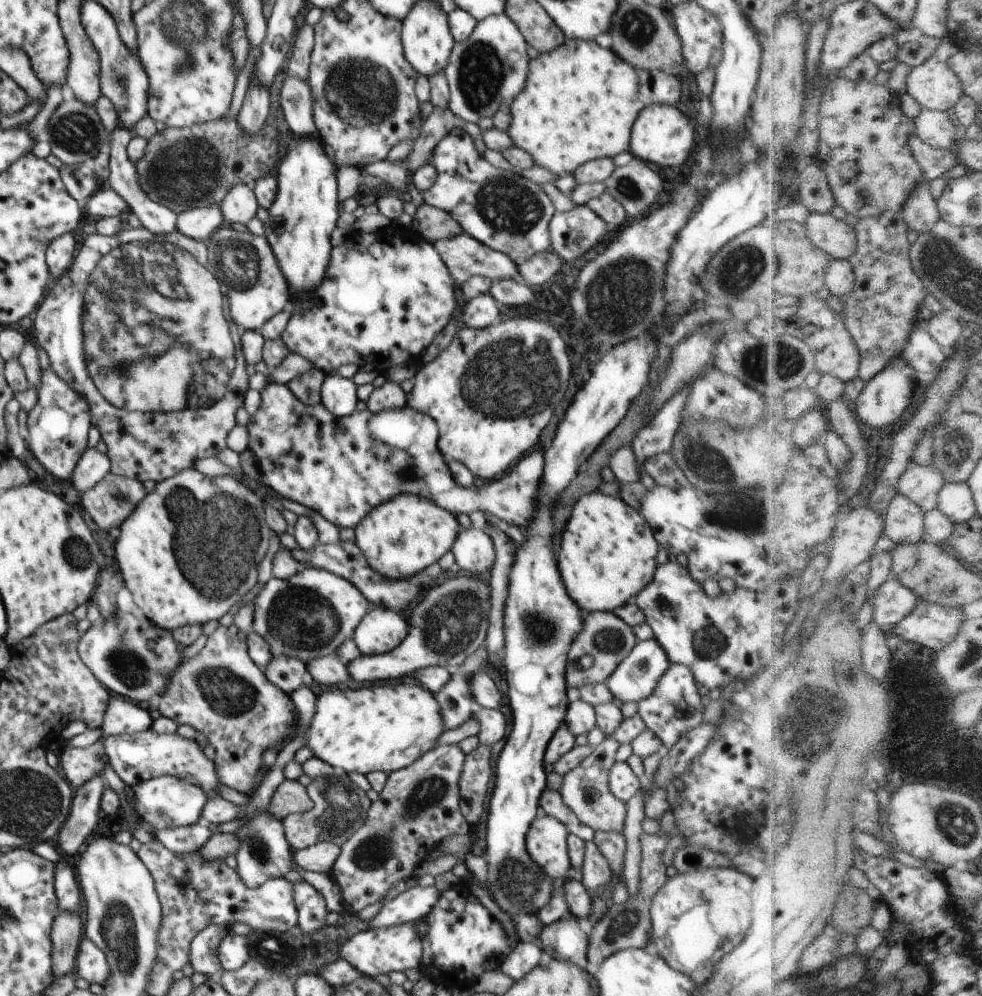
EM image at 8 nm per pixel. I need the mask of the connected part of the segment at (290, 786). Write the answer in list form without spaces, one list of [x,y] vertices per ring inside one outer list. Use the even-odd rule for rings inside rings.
[[[285,779],[271,798],[267,812],[272,818],[282,822],[289,814],[302,814],[312,810],[313,800],[307,788],[299,781]]]

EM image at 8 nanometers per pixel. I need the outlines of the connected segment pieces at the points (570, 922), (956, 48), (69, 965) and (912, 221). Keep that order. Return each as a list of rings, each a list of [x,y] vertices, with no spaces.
[[[570,914],[554,924],[547,924],[539,936],[542,951],[557,959],[572,961],[583,969],[589,963],[587,946],[589,928],[586,921],[580,922]]]
[[[951,36],[942,38],[942,46],[938,52],[930,57],[923,65],[915,67],[909,78],[909,92],[920,102],[923,108],[932,111],[946,111],[956,107],[961,102],[961,98],[966,94],[965,82],[953,71],[950,66],[950,58],[958,54],[962,48]]]
[[[62,912],[53,920],[51,941],[54,980],[75,972],[75,960],[82,936],[82,922],[79,915]]]
[[[924,178],[920,184],[921,186],[913,192],[902,213],[911,226],[911,230],[922,234],[934,230],[943,218],[939,201],[934,198],[930,190],[929,181]]]

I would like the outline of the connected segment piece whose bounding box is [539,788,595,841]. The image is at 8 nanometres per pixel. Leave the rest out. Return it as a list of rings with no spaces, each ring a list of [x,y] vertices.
[[[546,788],[542,793],[539,806],[543,814],[559,820],[569,833],[579,836],[583,841],[592,841],[595,837],[595,830],[580,822],[574,811],[564,804],[560,792]]]

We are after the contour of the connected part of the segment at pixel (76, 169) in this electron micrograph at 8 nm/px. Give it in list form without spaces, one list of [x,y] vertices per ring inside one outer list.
[[[84,162],[73,165],[63,164],[59,171],[68,194],[83,207],[94,194],[96,177],[92,165]]]

